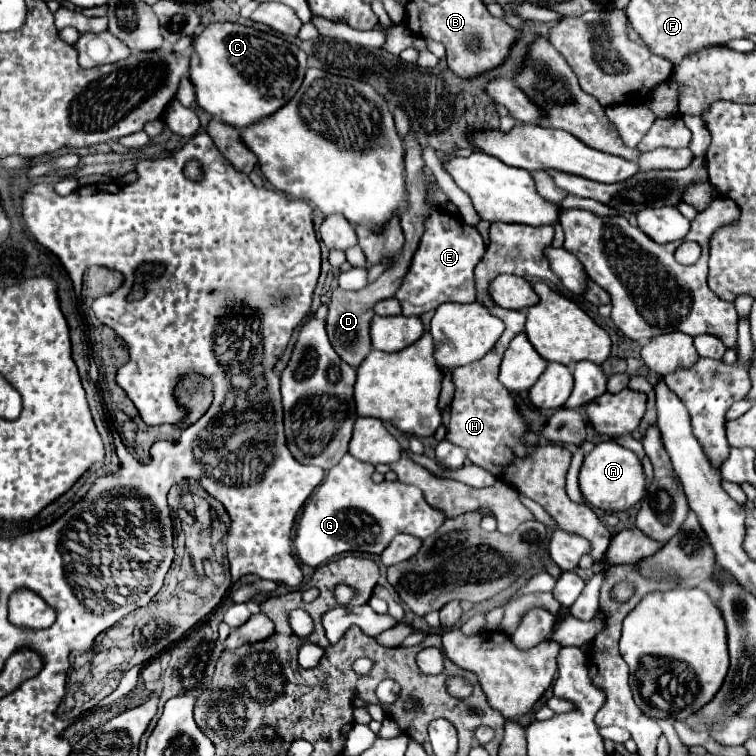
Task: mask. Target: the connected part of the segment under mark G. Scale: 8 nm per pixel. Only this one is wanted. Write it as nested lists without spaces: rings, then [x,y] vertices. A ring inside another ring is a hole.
[[[352,455],[342,457],[342,461],[326,473],[322,485],[308,497],[298,521],[294,547],[302,563],[318,567],[330,557],[350,551],[380,555],[398,533],[426,539],[444,523],[446,515],[430,507],[418,487],[400,481],[374,483],[372,473],[373,465],[362,463]]]

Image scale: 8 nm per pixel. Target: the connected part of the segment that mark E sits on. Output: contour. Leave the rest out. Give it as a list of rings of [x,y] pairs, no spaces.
[[[430,207],[430,215],[424,221],[424,233],[418,249],[414,251],[410,269],[406,271],[396,299],[402,305],[404,315],[424,315],[446,301],[474,303],[476,281],[474,267],[484,257],[486,245],[476,227],[466,225],[458,215],[444,211],[442,207]]]

